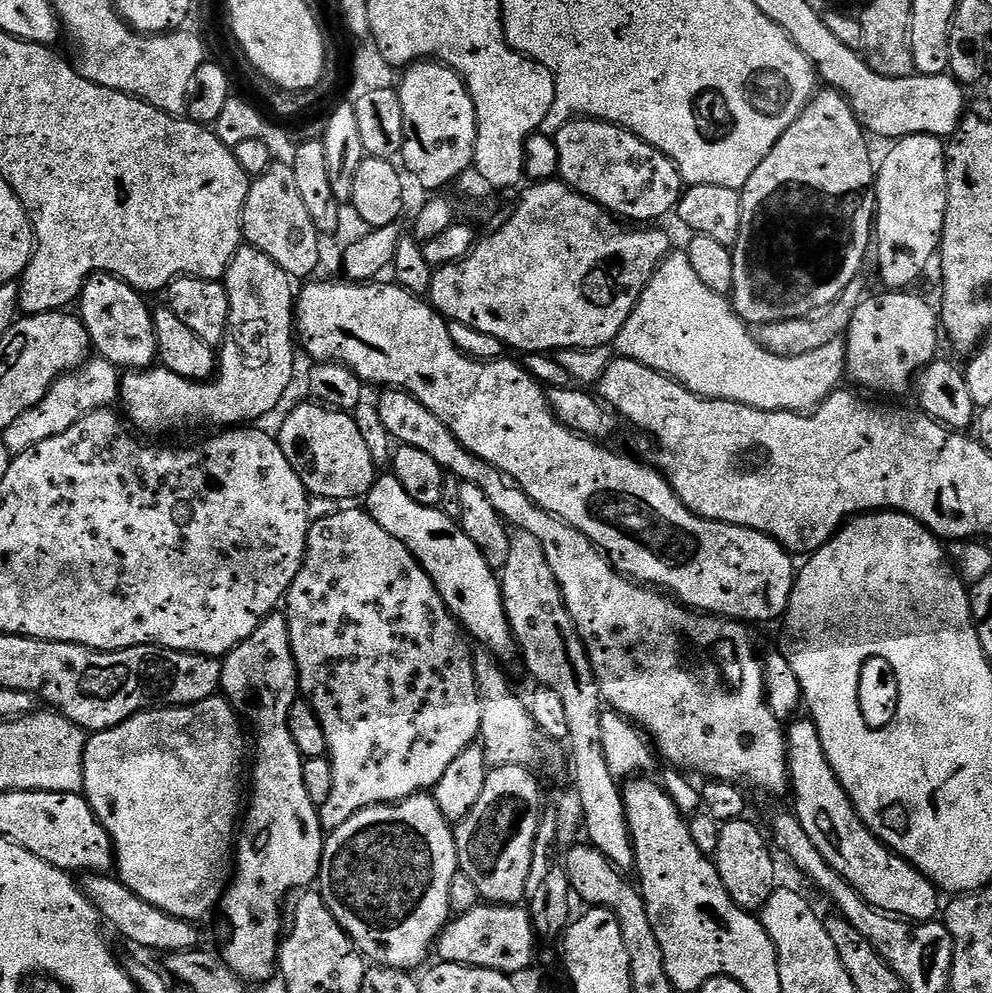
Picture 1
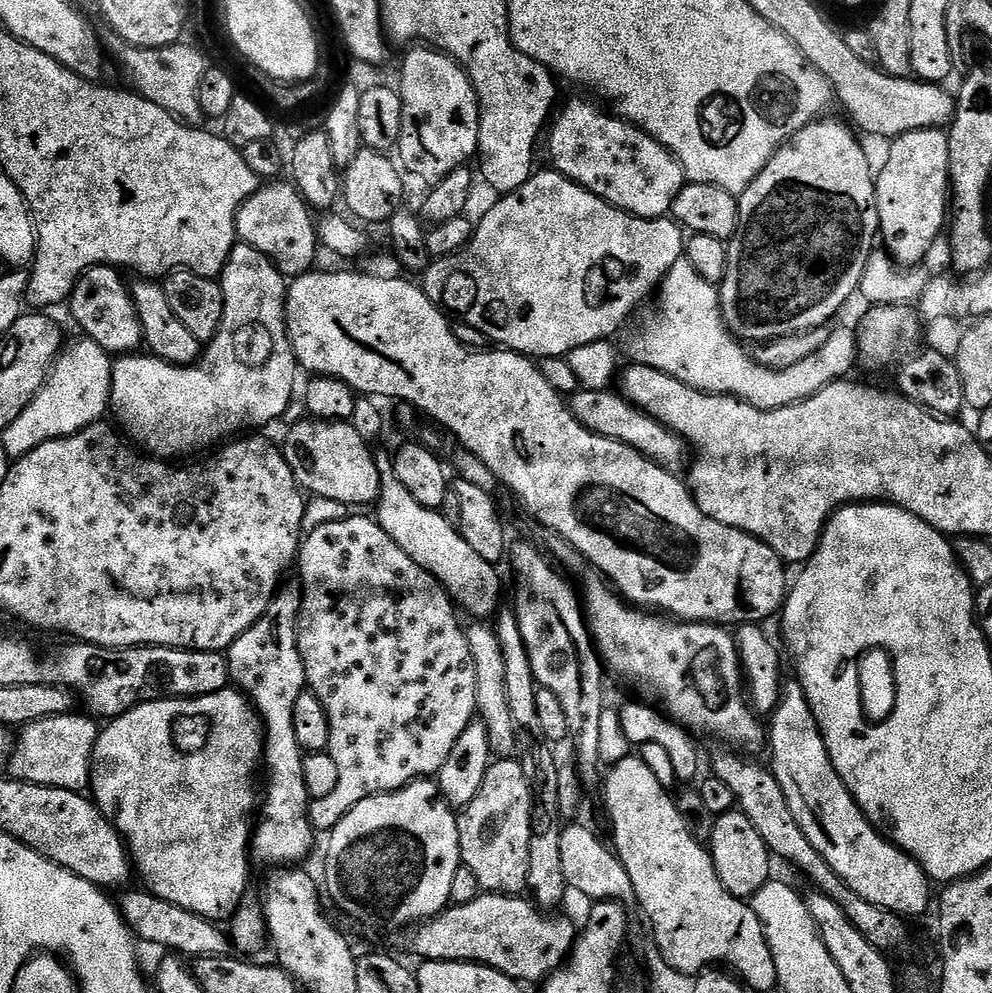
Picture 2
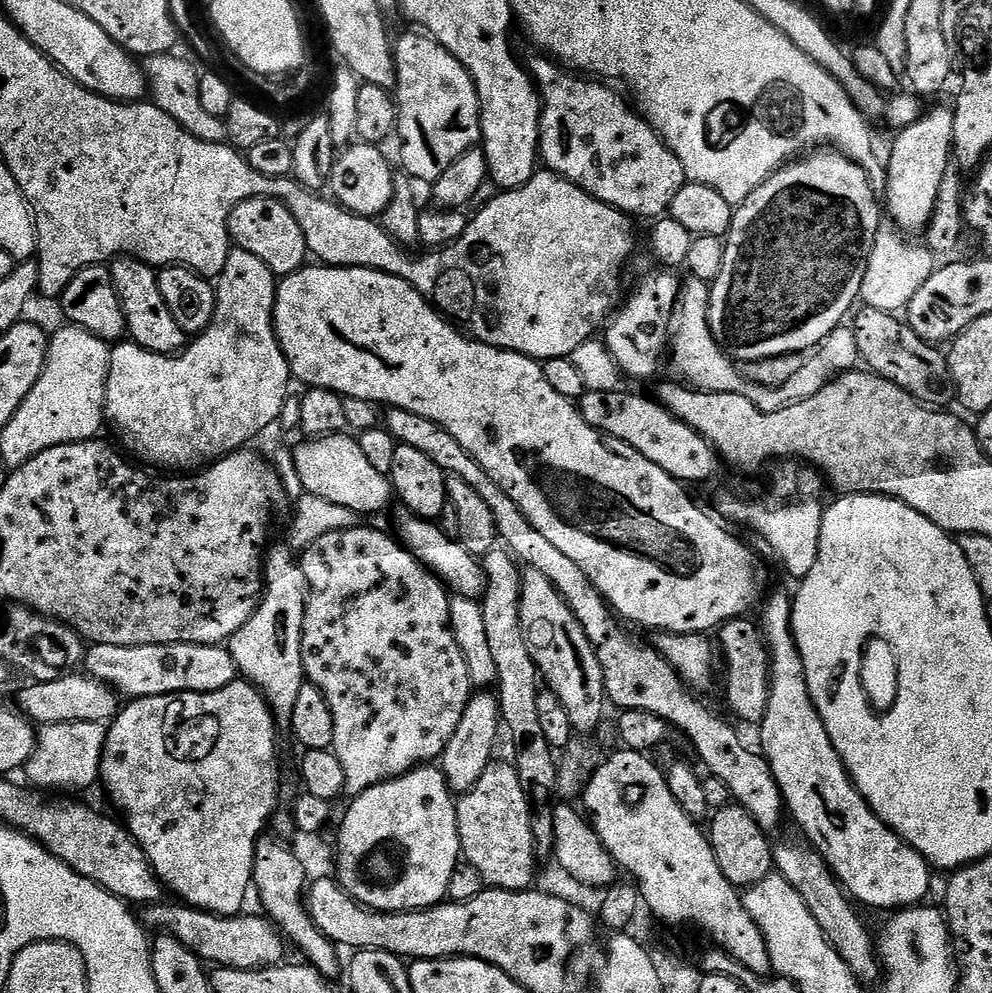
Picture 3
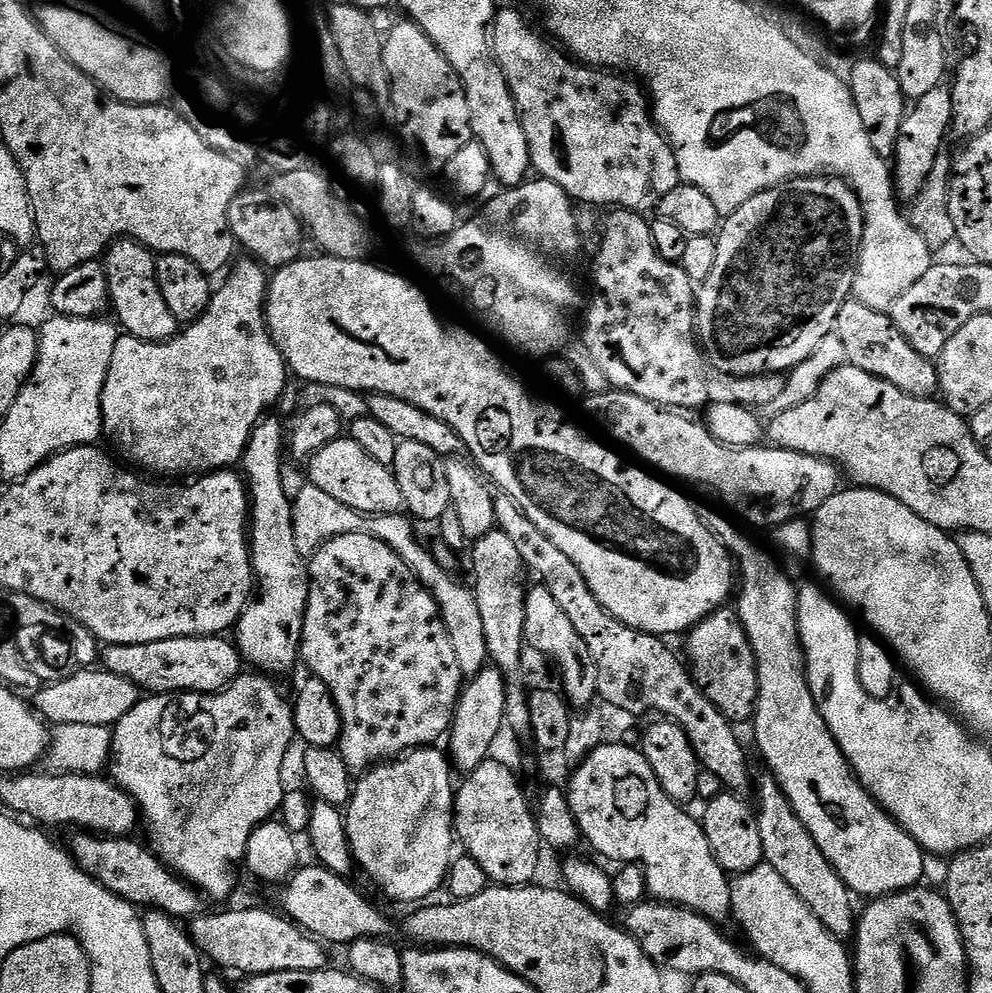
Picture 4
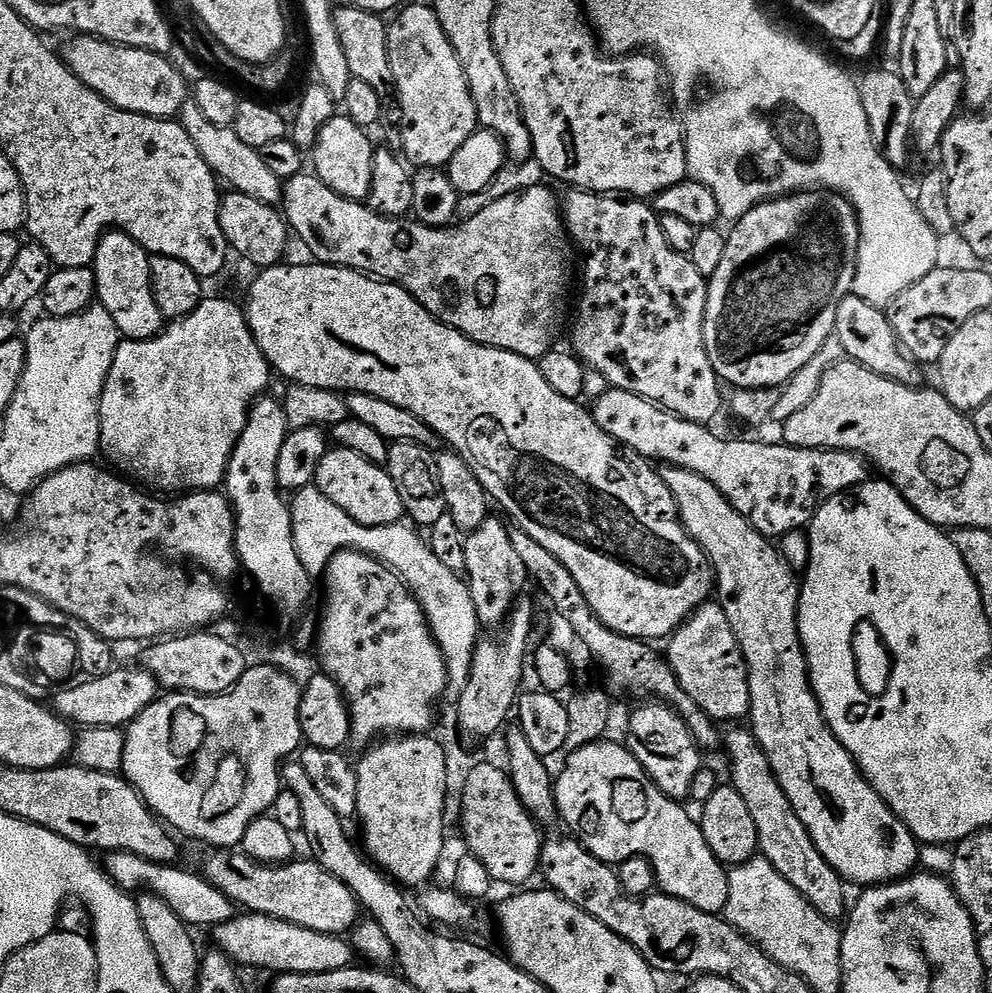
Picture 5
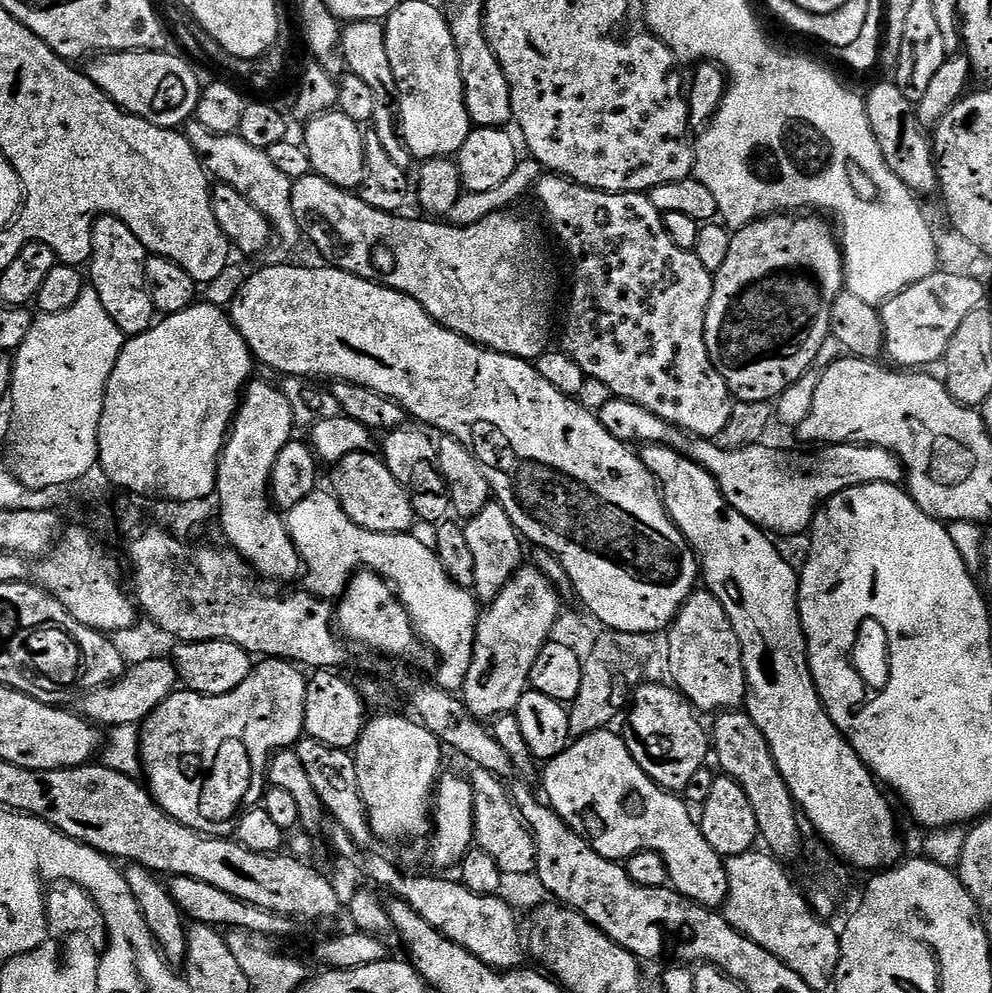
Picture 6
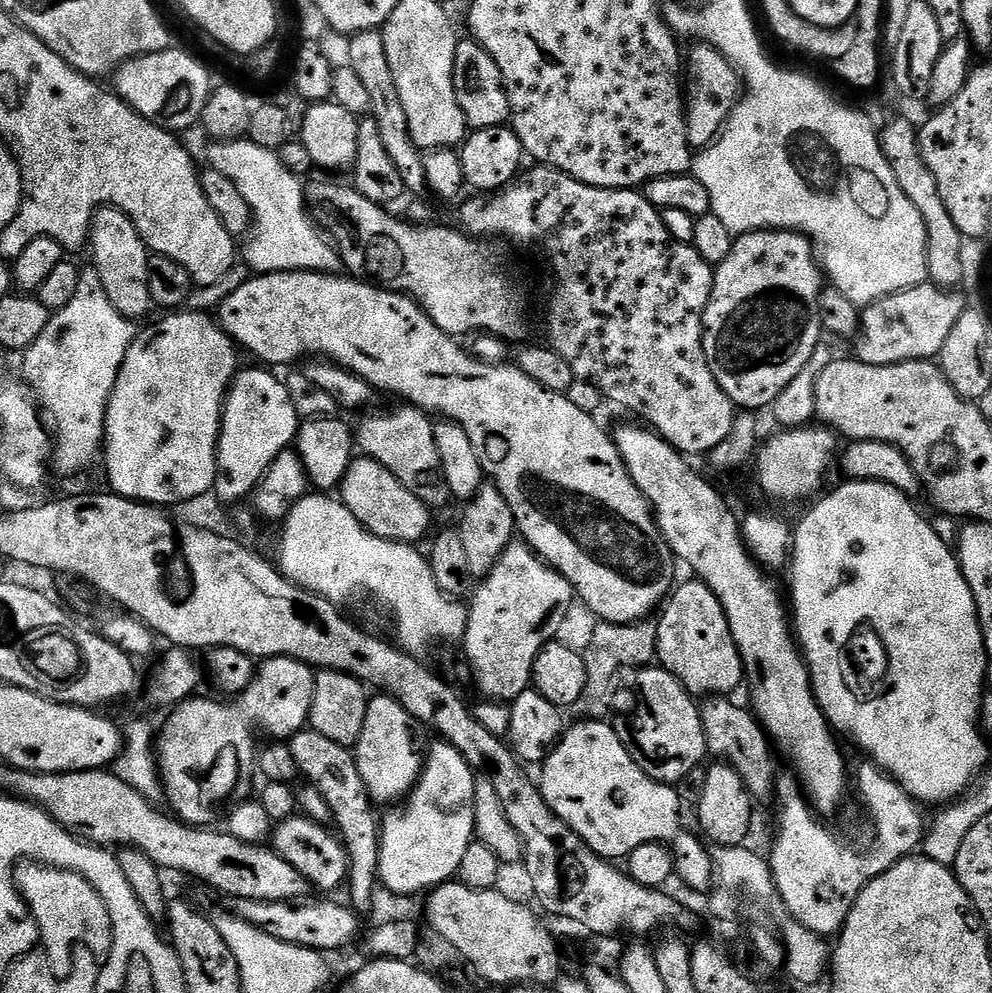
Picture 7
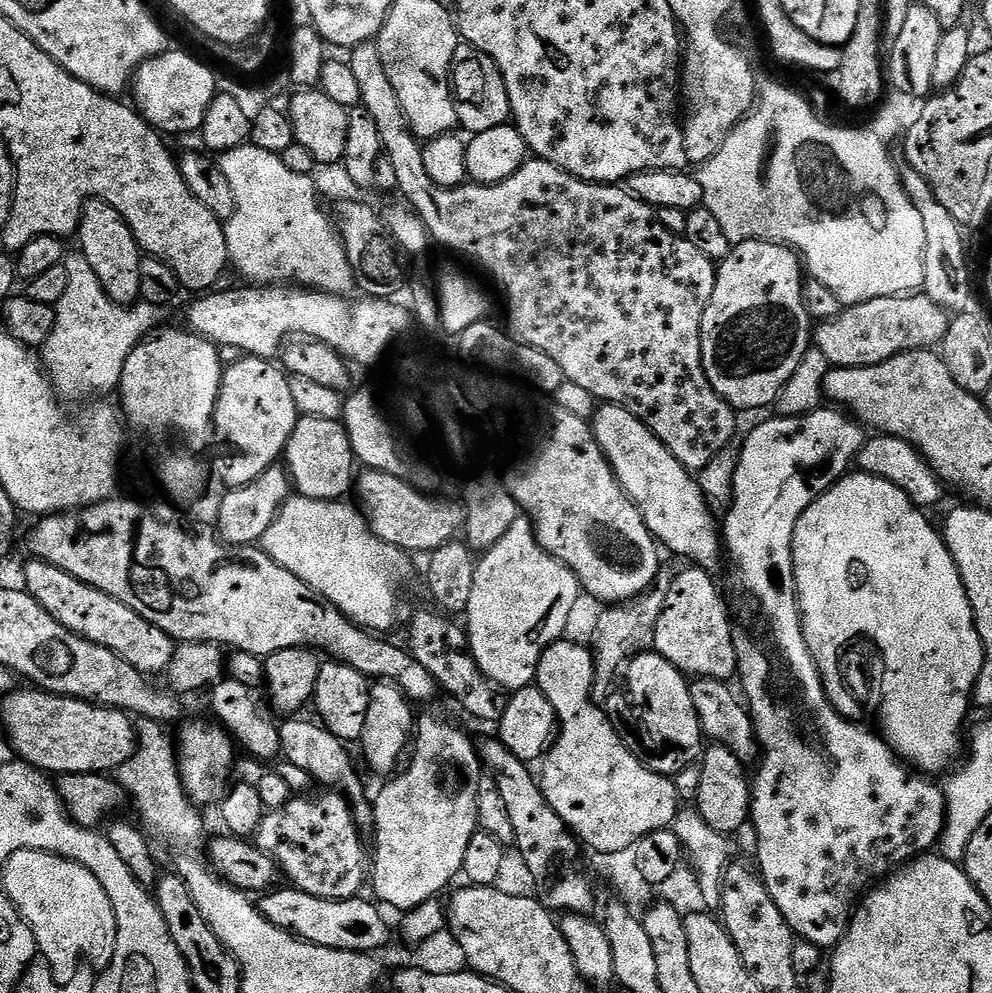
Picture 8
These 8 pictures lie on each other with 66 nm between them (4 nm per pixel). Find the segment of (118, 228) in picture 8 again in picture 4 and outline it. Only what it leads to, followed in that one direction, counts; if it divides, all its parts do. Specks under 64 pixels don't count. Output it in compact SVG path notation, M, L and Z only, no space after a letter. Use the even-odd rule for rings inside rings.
M121 238L108 245L102 257L102 267L108 283L111 311L116 311L115 319L127 335L145 340L148 344L162 344L176 335L176 319L174 314L170 314L158 290L156 256L153 252L136 240Z

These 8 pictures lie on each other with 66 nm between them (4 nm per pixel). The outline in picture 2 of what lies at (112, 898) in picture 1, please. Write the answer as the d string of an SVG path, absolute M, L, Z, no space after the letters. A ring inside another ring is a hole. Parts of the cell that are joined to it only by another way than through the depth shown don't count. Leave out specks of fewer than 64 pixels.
M139 891L128 892L118 900L120 915L128 923L128 928L137 941L157 944L160 948L168 948L164 950L169 953L193 961L229 955L230 940L225 929L224 932L220 929L223 927L219 923L198 914L190 914L190 910L182 910L182 906L174 906L174 902L166 902L166 898L158 898L153 892Z

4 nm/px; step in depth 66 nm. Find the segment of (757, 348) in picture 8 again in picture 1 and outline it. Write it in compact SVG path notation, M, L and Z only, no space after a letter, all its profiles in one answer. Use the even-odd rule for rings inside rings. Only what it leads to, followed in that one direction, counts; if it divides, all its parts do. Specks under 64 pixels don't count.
M827 86L821 87L812 100L802 110L802 114L788 129L782 138L766 154L766 158L750 174L746 186L740 192L742 202L742 230L738 242L732 248L732 261L734 262L734 282L730 293L730 303L741 320L749 326L762 324L777 324L783 320L803 320L821 310L829 308L832 303L861 275L864 268L864 259L869 259L870 249L874 244L874 225L876 222L876 193L874 191L874 160L868 153L868 140L866 130L860 124L860 119L854 114L850 102L839 90Z

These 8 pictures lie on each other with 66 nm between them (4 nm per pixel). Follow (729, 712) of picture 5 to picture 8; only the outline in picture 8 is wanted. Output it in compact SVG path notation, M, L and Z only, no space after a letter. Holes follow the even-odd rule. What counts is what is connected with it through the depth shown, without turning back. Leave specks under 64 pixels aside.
M688 566L685 572L675 573L671 577L669 593L664 600L665 608L654 630L652 648L689 678L714 678L728 682L737 675L734 627L732 628L732 620L728 617L728 604L724 601L719 586L712 581L712 576L713 573L707 568Z

